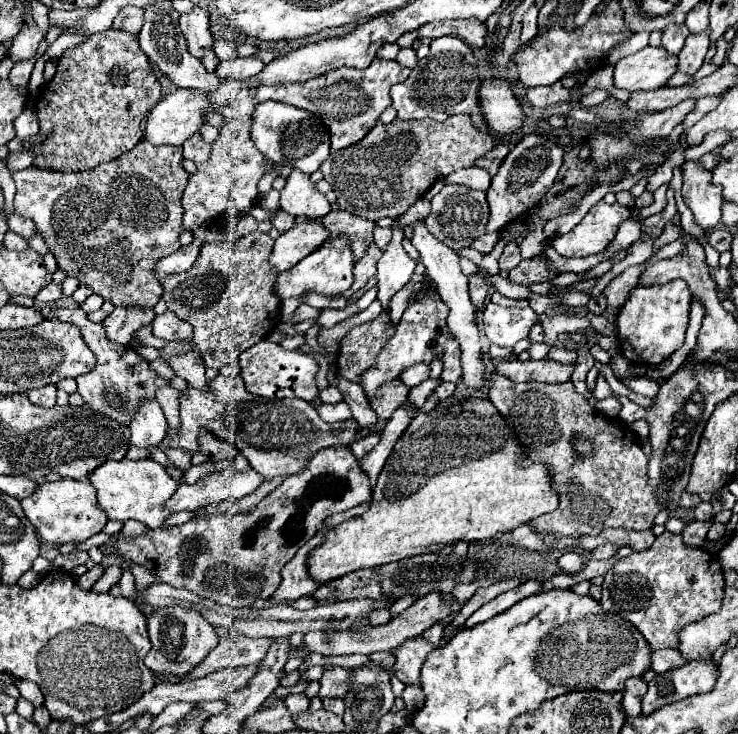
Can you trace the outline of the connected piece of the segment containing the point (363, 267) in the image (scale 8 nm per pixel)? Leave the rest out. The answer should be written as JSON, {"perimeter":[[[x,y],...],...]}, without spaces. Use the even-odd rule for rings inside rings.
{"perimeter":[[[372,242],[369,246],[369,250],[365,252],[365,258],[361,258],[359,264],[355,264],[355,270],[353,270],[353,284],[351,284],[351,290],[343,292],[341,296],[343,298],[351,298],[359,288],[363,288],[363,284],[367,284],[367,280],[371,276],[376,276],[377,274],[377,260],[381,258],[381,250],[375,246],[375,243]]]}

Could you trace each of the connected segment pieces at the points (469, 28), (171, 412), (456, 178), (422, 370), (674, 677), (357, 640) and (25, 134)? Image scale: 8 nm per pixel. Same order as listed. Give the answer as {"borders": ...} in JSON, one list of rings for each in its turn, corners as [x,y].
{"borders":[[[[467,18],[467,20],[441,20],[441,22],[429,22],[425,26],[421,26],[419,36],[427,36],[427,38],[439,38],[439,36],[459,36],[461,40],[465,40],[469,46],[475,48],[485,48],[485,34],[487,34],[487,26],[485,22],[477,20],[477,18]]],[[[173,378],[169,380],[169,386],[163,386],[157,392],[157,402],[169,422],[169,432],[173,434],[173,430],[179,428],[179,392],[185,390],[187,382],[183,378]]],[[[465,168],[465,170],[457,170],[449,176],[445,176],[445,184],[463,184],[467,188],[473,190],[487,190],[491,184],[491,176],[485,170],[477,170],[473,168]]],[[[415,364],[415,366],[411,366],[407,372],[403,372],[401,380],[413,388],[413,386],[425,382],[425,380],[429,378],[429,372],[431,372],[431,368],[429,368],[427,364]]],[[[713,658],[707,660],[689,660],[687,664],[657,674],[649,684],[643,696],[643,714],[651,714],[663,704],[685,700],[693,694],[713,690],[717,680],[717,664]]],[[[433,590],[425,596],[425,598],[417,598],[407,610],[403,610],[399,616],[391,618],[387,624],[383,626],[361,626],[357,628],[355,632],[309,632],[305,634],[303,638],[303,646],[299,652],[293,652],[285,664],[285,673],[290,674],[293,670],[297,670],[305,656],[309,652],[321,652],[325,656],[341,656],[341,654],[373,654],[373,652],[379,652],[379,650],[393,650],[397,648],[401,642],[405,642],[405,638],[413,638],[413,636],[421,636],[427,628],[431,628],[433,624],[437,624],[439,620],[447,618],[449,614],[457,614],[459,610],[463,608],[463,602],[455,600],[455,602],[443,602],[440,598],[439,590]]],[[[26,107],[25,112],[15,120],[15,130],[19,138],[29,138],[33,132],[39,132],[38,117],[34,107]]]]}

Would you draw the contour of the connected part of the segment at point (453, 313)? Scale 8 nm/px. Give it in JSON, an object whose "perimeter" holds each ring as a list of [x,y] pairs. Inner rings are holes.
{"perimeter":[[[413,224],[415,236],[411,240],[411,244],[419,250],[421,262],[427,268],[427,276],[435,282],[437,294],[441,296],[441,300],[445,302],[445,306],[449,308],[449,316],[447,316],[447,326],[453,334],[453,338],[459,342],[459,352],[461,352],[461,380],[463,386],[469,390],[481,390],[485,386],[485,382],[481,382],[485,378],[485,364],[483,364],[483,350],[481,350],[481,340],[479,340],[479,326],[477,326],[477,316],[475,316],[475,306],[471,304],[469,298],[469,278],[465,278],[465,274],[461,272],[459,266],[459,256],[457,252],[449,250],[443,242],[437,242],[437,238],[433,238],[425,224]]]}

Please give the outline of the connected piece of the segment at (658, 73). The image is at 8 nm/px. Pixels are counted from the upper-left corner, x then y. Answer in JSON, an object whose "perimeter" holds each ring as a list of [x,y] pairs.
{"perimeter":[[[647,46],[635,54],[629,54],[625,58],[621,58],[615,64],[615,86],[623,88],[627,92],[637,92],[637,90],[657,90],[667,86],[667,82],[671,80],[671,76],[677,70],[677,56],[675,54],[667,54],[663,48],[653,48]]]}

